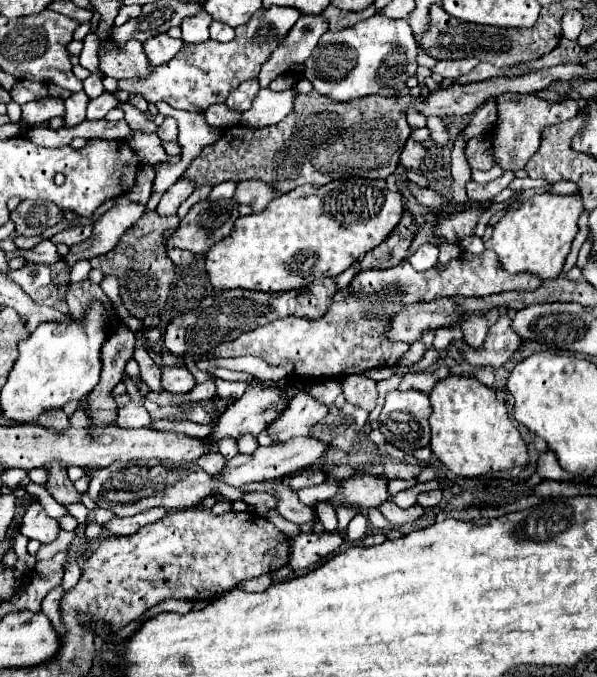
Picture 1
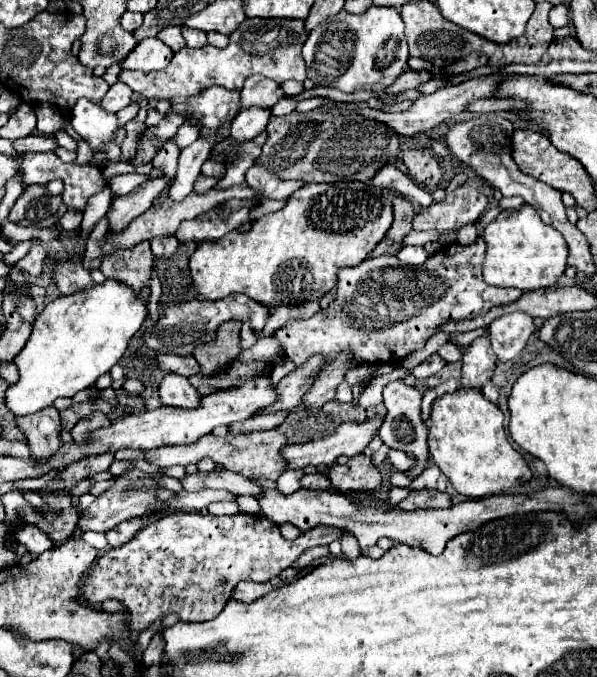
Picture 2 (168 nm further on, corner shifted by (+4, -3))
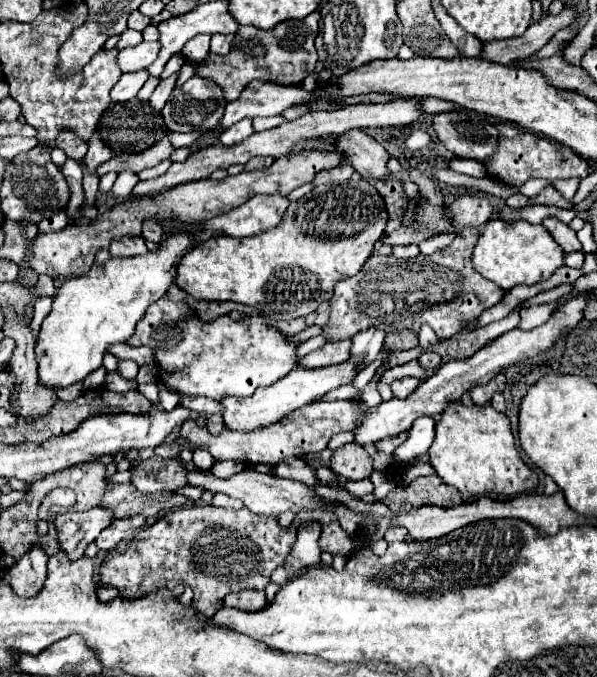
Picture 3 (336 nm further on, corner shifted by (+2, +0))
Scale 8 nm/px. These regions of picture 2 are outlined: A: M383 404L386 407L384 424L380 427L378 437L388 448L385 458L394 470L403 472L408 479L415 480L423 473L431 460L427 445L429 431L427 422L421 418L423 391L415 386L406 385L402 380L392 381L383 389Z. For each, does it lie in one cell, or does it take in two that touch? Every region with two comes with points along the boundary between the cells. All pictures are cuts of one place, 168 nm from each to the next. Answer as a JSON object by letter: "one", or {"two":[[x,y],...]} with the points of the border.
{"A":{"two":[[388,449],[391,447],[404,450],[413,458],[414,461],[403,472]]}}

